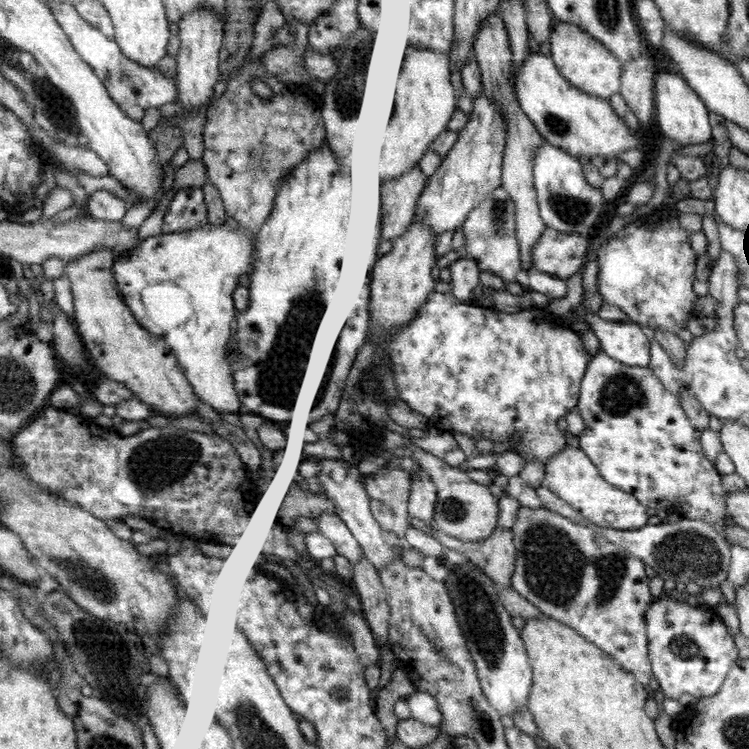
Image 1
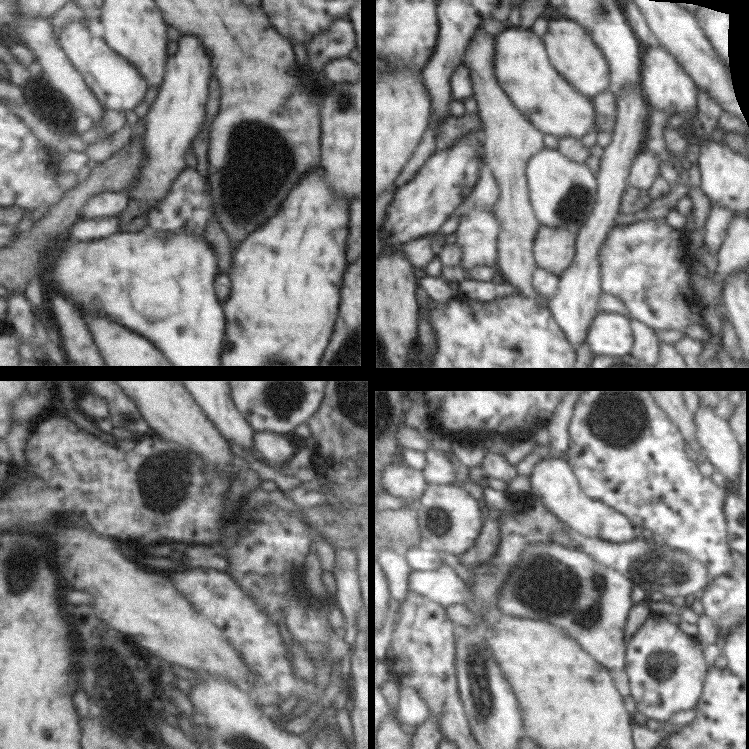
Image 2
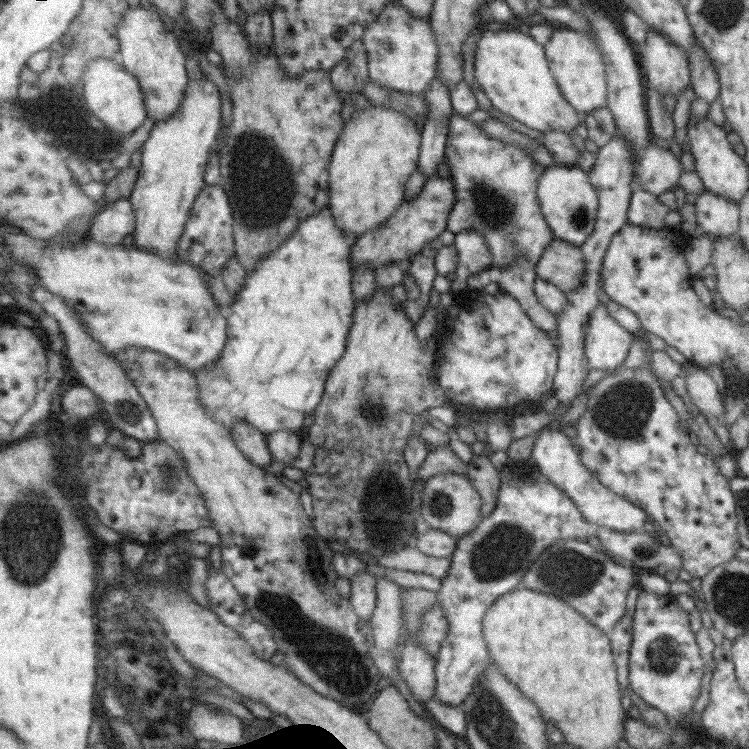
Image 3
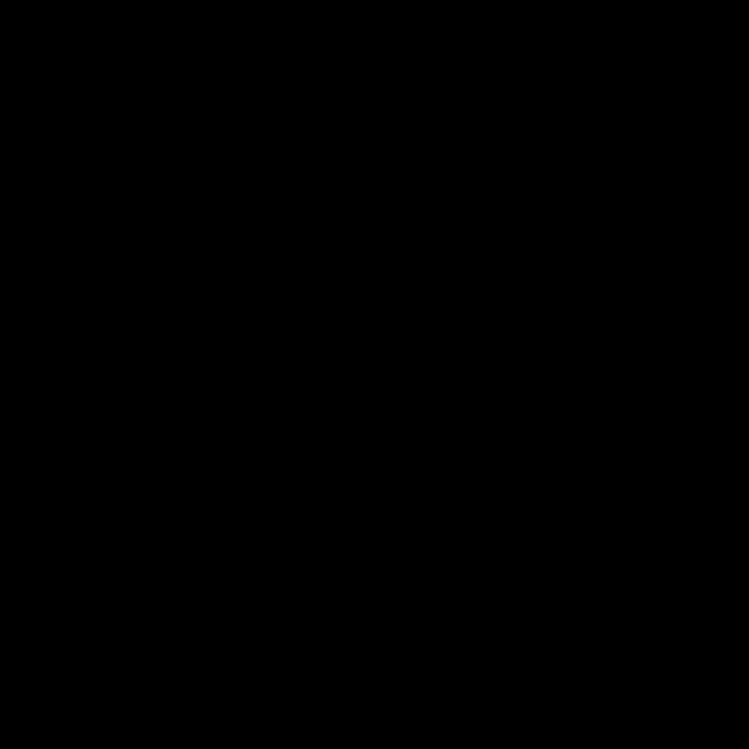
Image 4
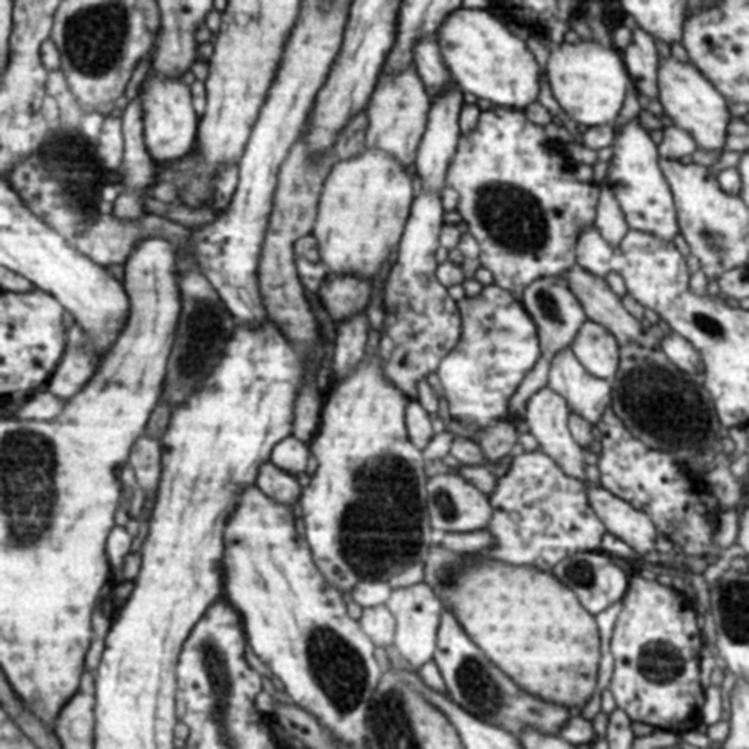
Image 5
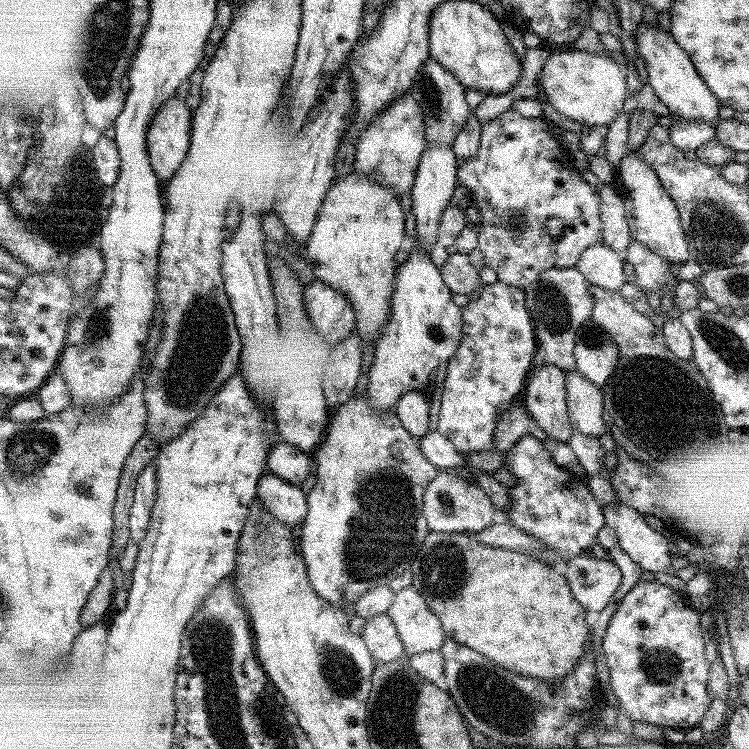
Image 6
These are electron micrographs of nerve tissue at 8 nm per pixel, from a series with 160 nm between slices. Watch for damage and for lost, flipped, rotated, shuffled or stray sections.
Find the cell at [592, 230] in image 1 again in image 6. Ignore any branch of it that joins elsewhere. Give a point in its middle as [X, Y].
[602, 267]

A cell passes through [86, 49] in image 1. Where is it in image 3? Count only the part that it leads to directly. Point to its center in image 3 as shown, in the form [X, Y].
[112, 94]

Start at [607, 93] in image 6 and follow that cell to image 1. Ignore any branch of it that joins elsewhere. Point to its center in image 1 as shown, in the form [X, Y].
[582, 61]

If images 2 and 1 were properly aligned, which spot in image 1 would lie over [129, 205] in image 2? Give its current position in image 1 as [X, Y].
[138, 213]

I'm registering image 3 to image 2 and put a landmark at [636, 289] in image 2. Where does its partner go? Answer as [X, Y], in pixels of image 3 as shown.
[635, 296]

